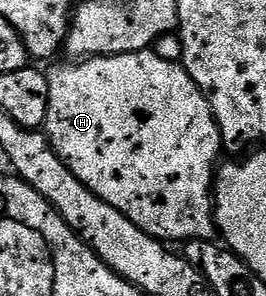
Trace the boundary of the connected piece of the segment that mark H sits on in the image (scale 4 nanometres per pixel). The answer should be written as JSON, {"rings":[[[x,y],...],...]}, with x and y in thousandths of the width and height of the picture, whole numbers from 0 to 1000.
{"rings":[[[575,166],[530,169],[508,182],[410,182],[372,196],[312,196],[305,203],[267,206],[267,223],[218,223],[203,240],[180,250],[180,392],[165,449],[188,470],[188,497],[218,517],[226,541],[376,676],[421,689],[511,770],[556,784],[556,797],[605,811],[613,821],[673,818],[695,824],[718,811],[789,811],[808,801],[812,767],[805,760],[805,608],[812,598],[812,564],[823,557],[827,530],[820,517],[838,517],[835,453],[820,439],[820,412],[805,402],[797,365],[774,334],[774,314],[729,280],[722,257],[703,243],[695,223],[665,206],[635,209],[624,196],[579,182]]]}

